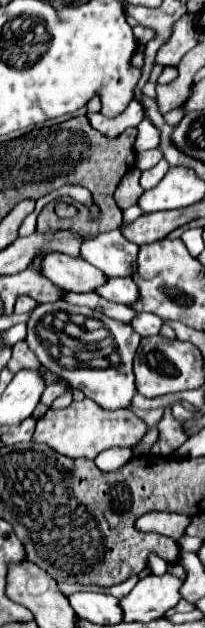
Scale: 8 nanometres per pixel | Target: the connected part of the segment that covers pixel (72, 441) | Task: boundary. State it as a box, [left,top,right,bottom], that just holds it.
[32,399,146,459]

